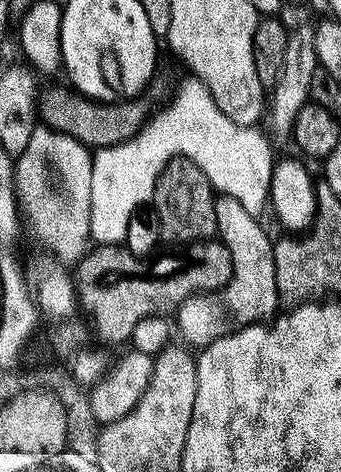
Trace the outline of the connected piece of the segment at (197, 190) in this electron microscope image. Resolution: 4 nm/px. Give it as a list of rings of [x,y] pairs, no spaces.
[[[174,156],[163,167],[155,183],[153,207],[159,219],[160,237],[164,241],[175,240],[171,242],[179,246],[212,239],[217,233],[216,195],[197,162],[184,156]]]

